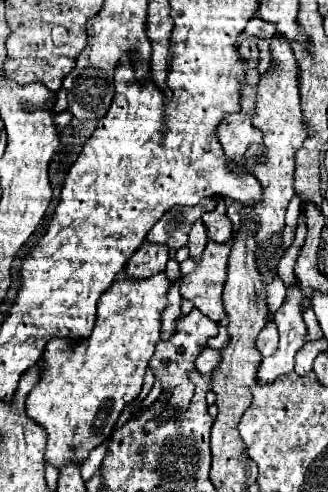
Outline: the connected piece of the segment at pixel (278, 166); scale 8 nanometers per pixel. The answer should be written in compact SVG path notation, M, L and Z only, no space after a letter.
M274 35L270 39L270 51L272 57L278 65L274 65L270 69L268 75L260 77L258 83L258 101L256 101L256 117L252 119L252 123L262 129L264 133L264 141L262 141L262 149L258 151L248 151L244 163L244 169L252 171L254 177L260 181L260 185L264 185L264 205L256 205L256 209L244 209L244 217L242 219L254 219L258 223L258 231L256 231L256 239L268 241L272 239L276 233L284 231L284 215L288 209L288 203L294 195L294 153L302 147L304 139L308 137L308 129L304 125L304 115L300 109L300 81L298 81L298 63L296 57L292 53L290 43L284 37Z

